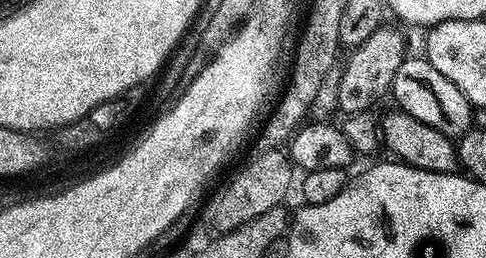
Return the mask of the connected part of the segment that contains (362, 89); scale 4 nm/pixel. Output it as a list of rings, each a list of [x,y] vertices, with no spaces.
[[[382,25],[371,37],[352,50],[353,56],[341,73],[341,80],[335,84],[335,107],[342,111],[342,116],[358,115],[364,111],[373,111],[381,98],[393,90],[395,73],[407,57],[404,39],[388,25]]]

